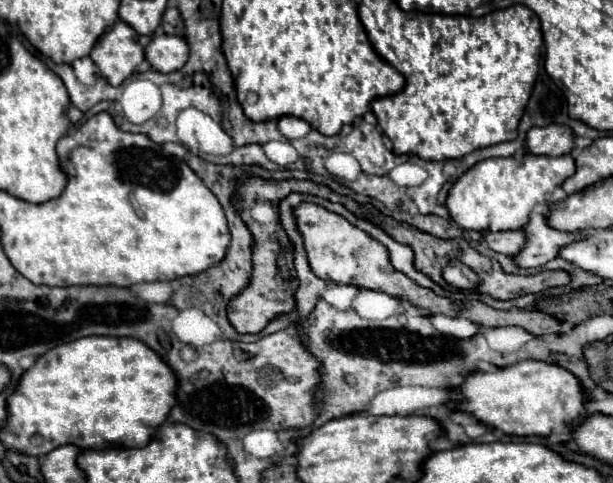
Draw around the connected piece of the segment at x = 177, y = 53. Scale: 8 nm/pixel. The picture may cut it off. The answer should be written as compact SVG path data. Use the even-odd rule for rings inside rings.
M157 33L145 47L145 59L147 63L161 73L171 73L181 69L187 63L189 47L183 37Z

